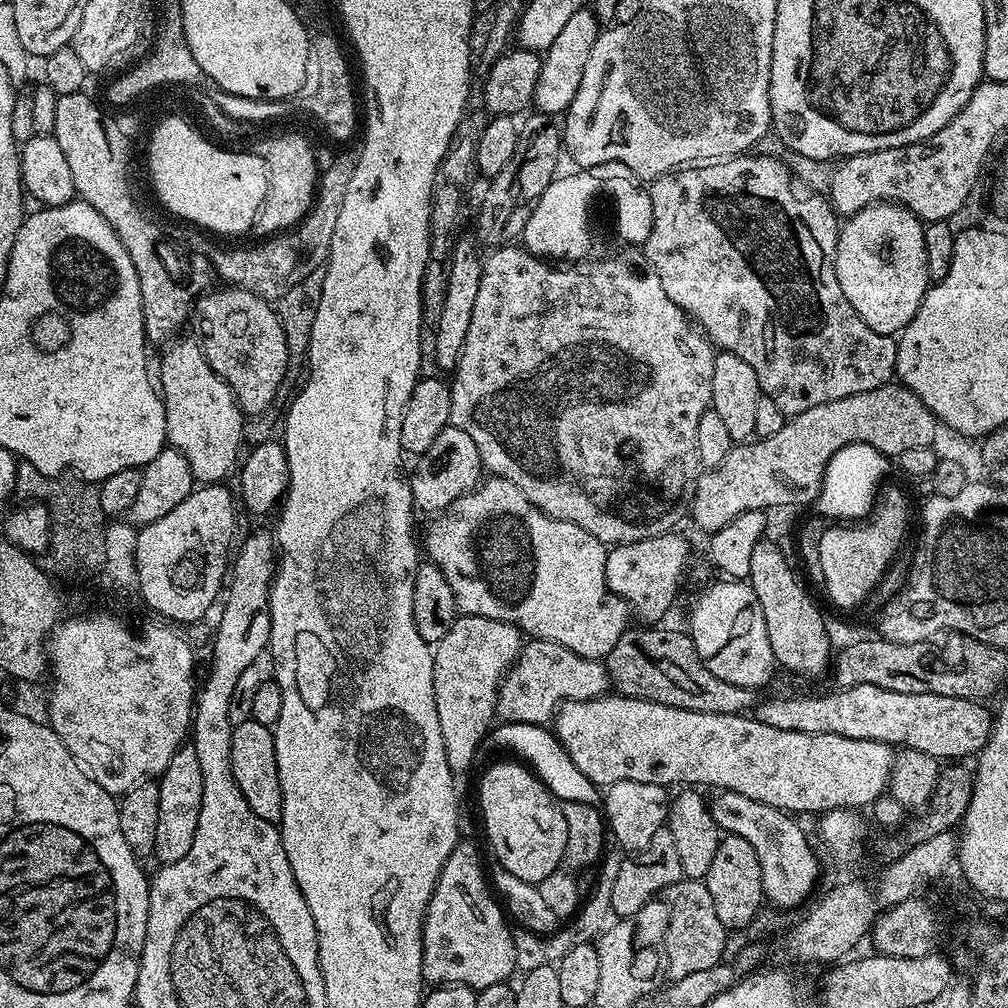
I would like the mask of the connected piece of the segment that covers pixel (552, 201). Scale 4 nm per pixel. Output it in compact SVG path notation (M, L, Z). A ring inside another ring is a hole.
M572 170L569 176L557 175L546 186L542 198L532 206L532 213L524 227L523 247L541 258L552 262L575 262L589 255L592 232L588 229L588 207L600 188L600 180L595 171Z

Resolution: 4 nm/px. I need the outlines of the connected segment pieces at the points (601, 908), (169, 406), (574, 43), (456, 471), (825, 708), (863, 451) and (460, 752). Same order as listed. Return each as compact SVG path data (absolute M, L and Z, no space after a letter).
M608 850L603 853L602 863L599 865L599 868L601 867L600 881L597 882L596 889L592 892L592 897L589 900L587 897L576 915L571 917L559 930L551 934L541 934L519 926L512 928L514 958L516 959L516 967L521 973L538 970L538 966L557 965L568 951L574 950L574 946L593 943L603 933L609 923L608 916L611 917L613 915L612 907L610 906L610 893L614 890L614 881L618 878L618 870L622 863L621 853L619 851L616 852Z
M184 339L169 343L160 360L158 391L164 402L167 443L179 448L190 462L193 477L204 483L201 485L216 486L241 459L240 439L244 436L246 416L236 403L232 387L212 368L201 341Z
M591 7L579 8L566 22L566 27L558 33L558 38L543 53L540 62L538 82L534 86L532 104L540 114L563 114L568 111L570 102L574 102L574 94L578 94L578 86L582 86L582 70L586 70L586 58L590 58L590 50L594 50L594 42L602 31L601 21L597 20Z
M449 426L438 434L430 450L415 461L416 473L411 473L412 498L417 509L425 508L431 514L439 514L458 498L462 498L481 483L482 461L480 447L466 434L466 430Z
M882 686L839 687L836 692L825 696L788 696L785 700L761 699L754 708L754 718L766 722L766 726L778 726L778 730L794 730L806 734L838 734L842 738L873 740L883 744L899 746L901 749L921 752L934 756L941 762L956 760L959 756L975 757L986 746L994 723L993 713L984 709L985 705L978 700L954 698L946 694L902 694L898 690L882 690Z
M854 443L843 447L834 454L827 464L823 478L823 490L814 502L815 508L828 517L836 518L838 522L856 522L865 519L875 507L882 478L887 474L891 461L872 446L865 443Z
M457 615L450 630L434 646L436 705L446 746L446 758L453 773L461 774L476 760L476 751L489 735L496 716L500 681L516 663L526 643L525 633L494 618Z

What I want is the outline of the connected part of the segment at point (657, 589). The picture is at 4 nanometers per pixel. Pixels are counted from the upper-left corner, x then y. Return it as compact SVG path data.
M679 531L663 532L661 536L646 538L629 544L618 544L608 548L606 558L606 582L614 595L628 601L633 609L640 611L643 623L655 625L672 608L684 571L688 568L688 540L679 536Z

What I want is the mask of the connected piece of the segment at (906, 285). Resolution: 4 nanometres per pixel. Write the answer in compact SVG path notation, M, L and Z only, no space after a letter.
M881 202L858 210L843 221L836 237L836 273L846 302L874 330L895 337L914 318L928 293L925 225L909 208Z

